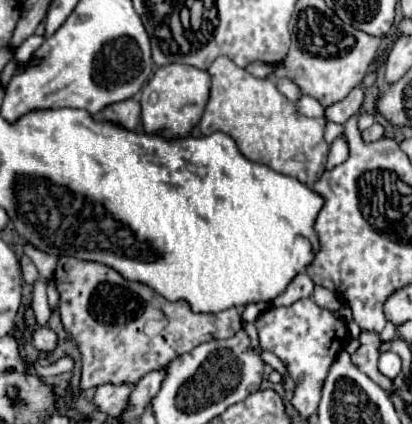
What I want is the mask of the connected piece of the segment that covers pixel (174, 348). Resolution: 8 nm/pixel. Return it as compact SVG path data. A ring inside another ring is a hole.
M60 257L58 269L54 275L54 283L60 291L60 309L58 311L60 311L64 329L76 341L78 351L82 355L82 379L80 379L80 385L72 391L74 399L82 391L104 385L104 383L112 383L112 385L136 383L146 373L166 367L172 359L180 357L182 353L188 353L196 345L212 341L212 339L228 339L242 329L242 317L236 307L226 309L222 313L192 313L190 305L186 305L186 301L176 301L176 303L166 301L162 295L152 291L148 285L128 281L118 271L114 271L102 263L82 261L76 257ZM150 323L160 323L162 329L150 331L148 329Z

